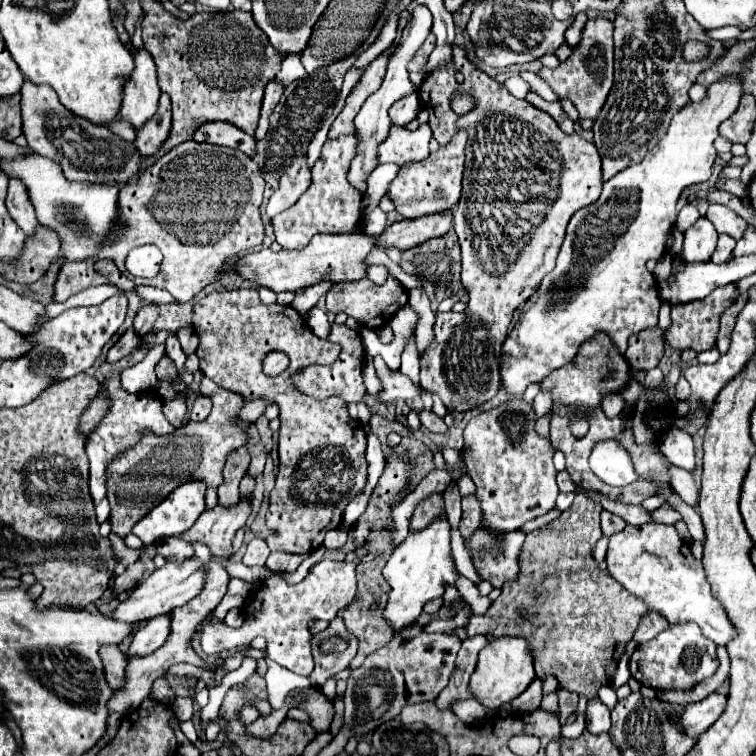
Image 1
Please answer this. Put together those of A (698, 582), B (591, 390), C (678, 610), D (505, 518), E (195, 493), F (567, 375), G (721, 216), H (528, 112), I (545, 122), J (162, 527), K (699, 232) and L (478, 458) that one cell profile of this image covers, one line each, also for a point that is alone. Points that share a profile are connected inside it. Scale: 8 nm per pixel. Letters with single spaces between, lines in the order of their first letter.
A C
B F
D L
E J
G
H I
K

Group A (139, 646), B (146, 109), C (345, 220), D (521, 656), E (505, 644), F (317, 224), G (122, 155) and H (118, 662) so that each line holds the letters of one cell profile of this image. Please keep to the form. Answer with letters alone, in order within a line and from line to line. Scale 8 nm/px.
A
B
C F
D E
G
H

